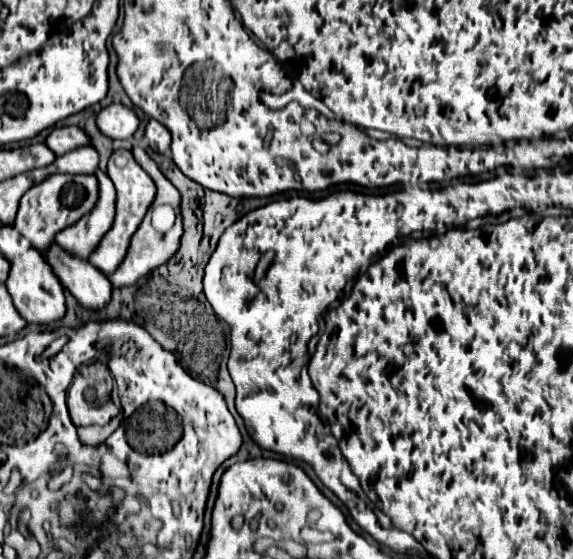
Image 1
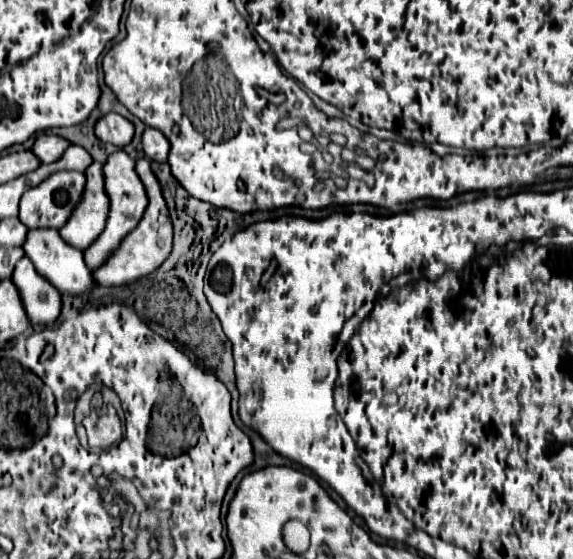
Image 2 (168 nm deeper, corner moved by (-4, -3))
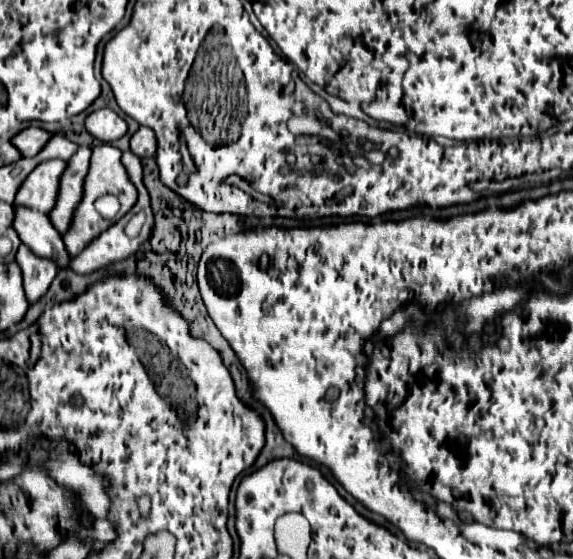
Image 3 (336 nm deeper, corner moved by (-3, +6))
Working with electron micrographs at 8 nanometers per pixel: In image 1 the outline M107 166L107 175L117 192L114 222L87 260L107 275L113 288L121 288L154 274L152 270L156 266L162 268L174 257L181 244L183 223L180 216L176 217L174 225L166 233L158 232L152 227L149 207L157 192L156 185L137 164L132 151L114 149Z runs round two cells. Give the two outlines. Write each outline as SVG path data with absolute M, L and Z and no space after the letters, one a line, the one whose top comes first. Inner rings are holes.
M114 149L110 159L108 159L107 166L107 175L112 180L117 192L114 222L110 230L101 238L100 244L96 246L96 249L93 249L92 254L87 258L92 263L92 266L102 271L105 275L116 271L117 266L120 266L122 260L124 260L132 235L140 226L147 211L150 210L149 207L154 201L157 192L152 178L137 164L132 151Z
M147 211L140 226L138 226L134 235L132 235L124 260L122 260L120 266L117 266L116 271L113 271L112 274L107 274L108 281L111 282L113 288L121 288L130 286L132 283L139 281L142 277L154 274L152 270L154 270L156 266L162 268L165 263L169 262L169 260L174 257L174 254L176 254L181 244L182 234L183 223L180 216L176 217L174 225L168 232L161 233L152 227L151 211Z

